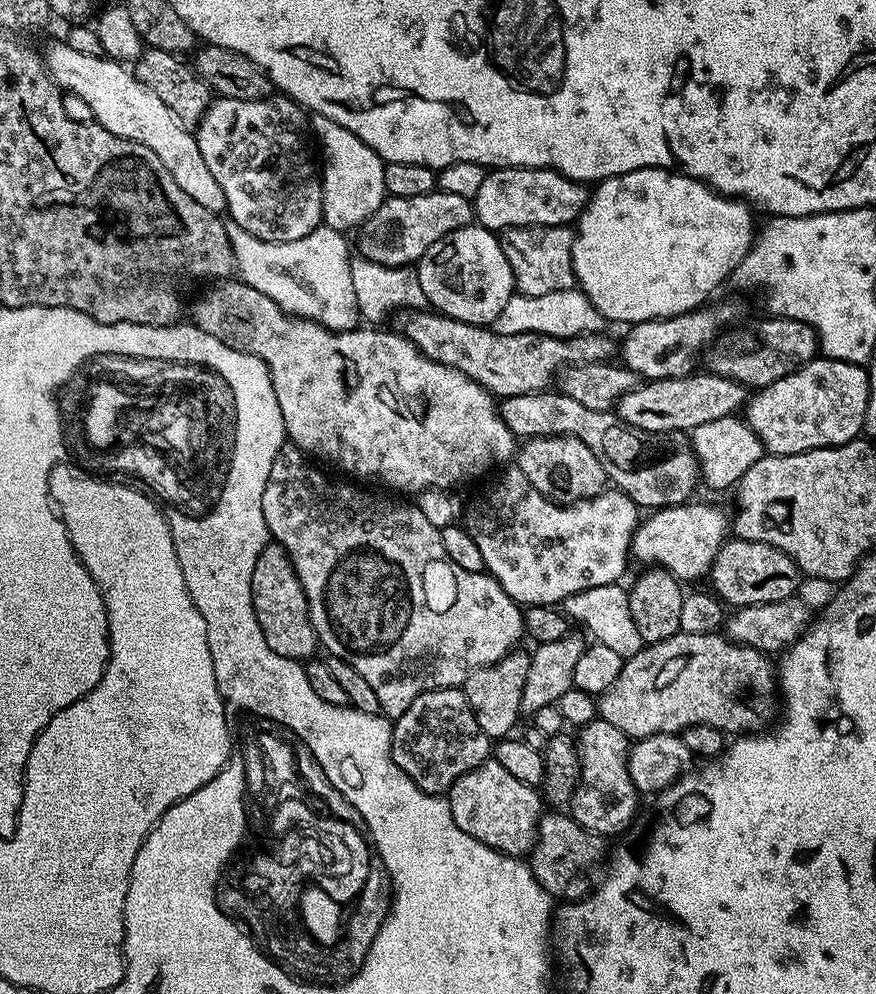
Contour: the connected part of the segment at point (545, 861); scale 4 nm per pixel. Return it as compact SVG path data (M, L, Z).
M563 811L549 812L549 816L548 813L541 815L540 824L536 828L536 842L530 853L532 876L554 898L564 902L582 900L590 891L588 883L592 880L592 871L599 866L600 859L601 864L605 859L605 837L587 832L572 820L571 815Z

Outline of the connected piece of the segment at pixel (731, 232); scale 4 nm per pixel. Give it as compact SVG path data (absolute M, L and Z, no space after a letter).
M639 168L633 172L624 172L621 176L601 180L595 185L595 188L589 195L588 205L574 224L574 246L572 247L574 274L580 291L586 293L593 306L604 316L605 321L617 320L618 323L624 324L623 326L631 326L647 320L665 320L668 316L681 316L687 312L695 312L723 280L725 283L731 277L738 262L742 262L742 258L752 249L752 241L758 231L758 224L752 221L753 209L745 201L722 196L719 192L709 188L703 180L695 180L675 170Z

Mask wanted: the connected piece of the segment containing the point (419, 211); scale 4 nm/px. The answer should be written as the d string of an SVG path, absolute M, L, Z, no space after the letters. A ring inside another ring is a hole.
M437 190L430 194L418 194L418 198L388 196L378 206L378 210L374 210L374 214L370 214L370 218L366 218L366 222L360 225L358 229L360 237L357 238L356 244L360 247L359 255L363 259L378 262L382 266L403 268L415 265L421 260L426 254L426 250L430 250L430 246L434 246L434 242L438 242L438 238L446 238L446 234L459 228L465 228L466 225L473 223L473 220L473 201L462 198L459 194L446 194Z

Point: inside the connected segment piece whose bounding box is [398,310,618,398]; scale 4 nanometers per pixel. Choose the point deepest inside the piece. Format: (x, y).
(504, 364)

